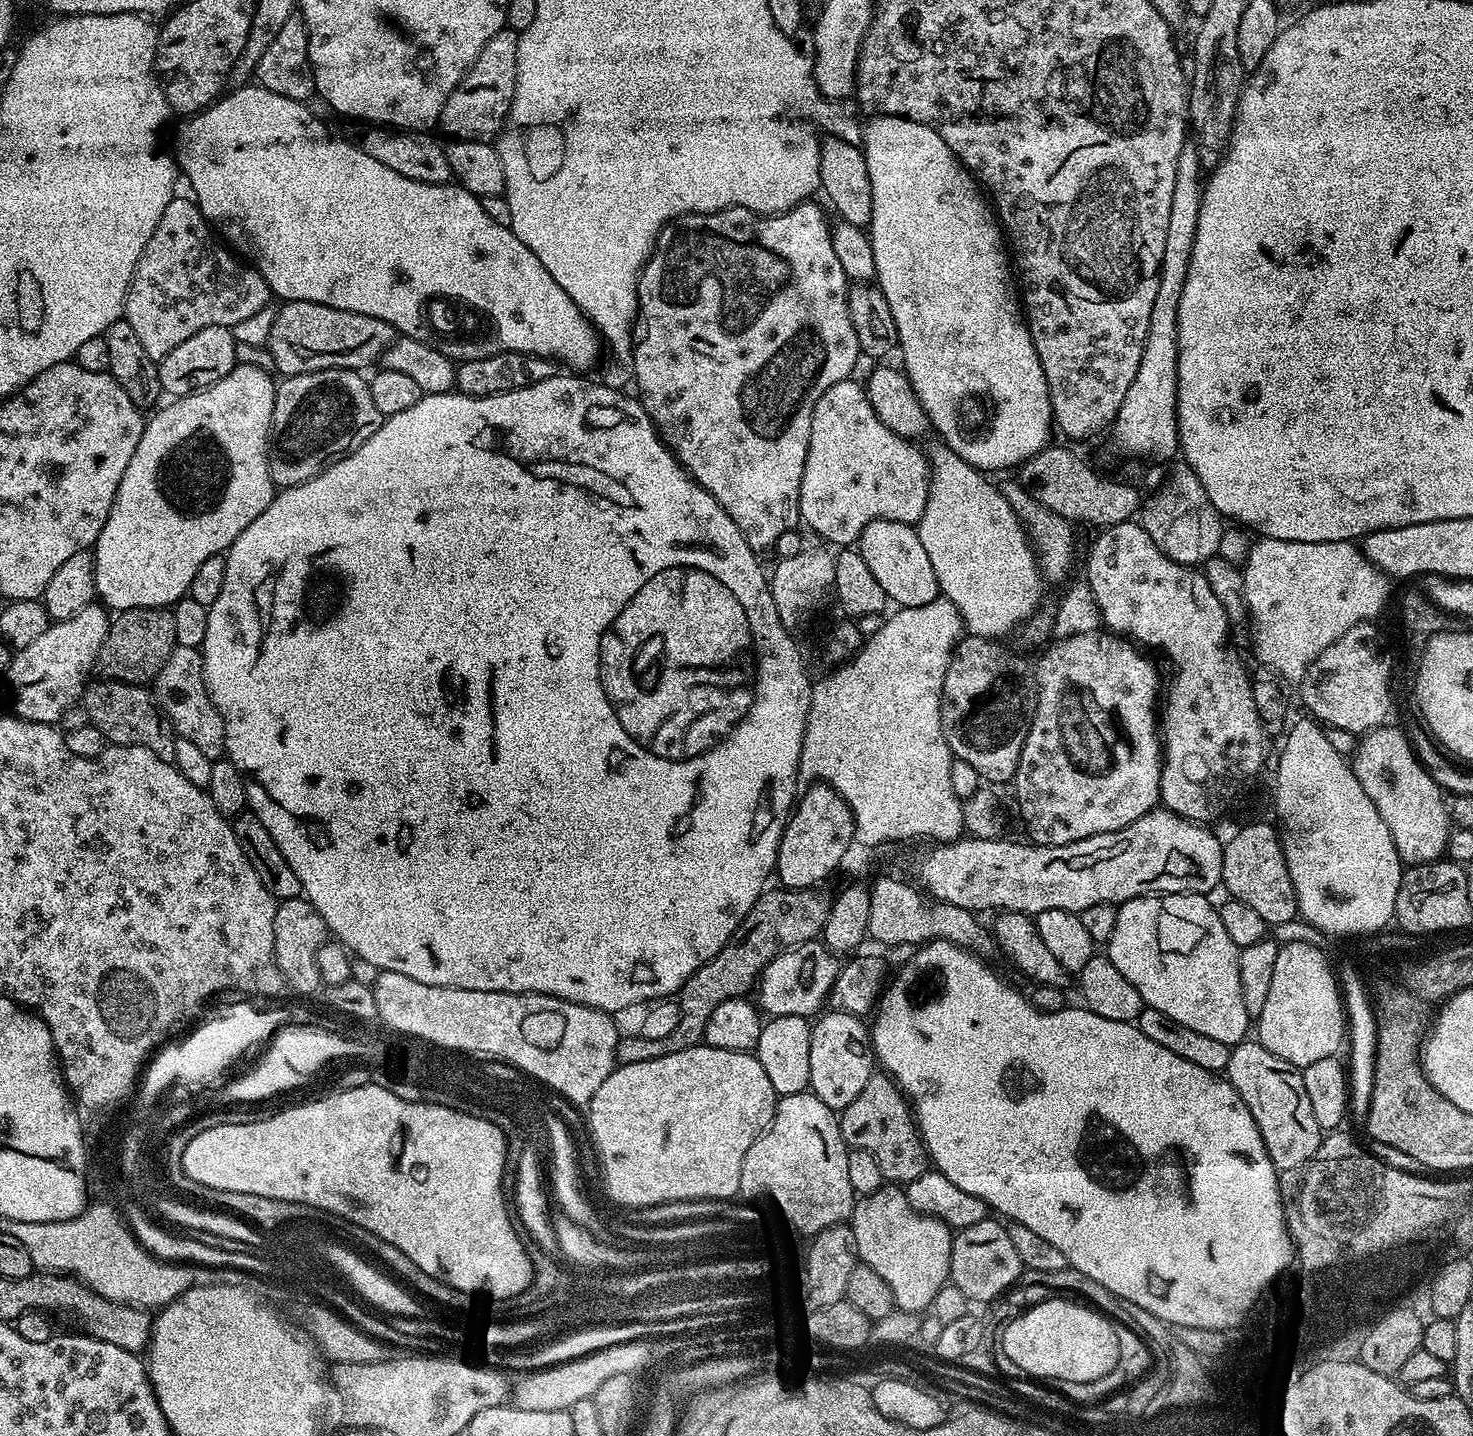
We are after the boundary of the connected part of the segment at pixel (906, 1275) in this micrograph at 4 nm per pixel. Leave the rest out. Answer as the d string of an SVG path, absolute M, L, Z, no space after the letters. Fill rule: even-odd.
M885 1186L869 1196L860 1196L852 1208L850 1227L859 1263L870 1267L890 1286L895 1307L913 1314L923 1313L923 1308L924 1311L931 1309L934 1294L938 1294L938 1290L950 1280L953 1229L938 1218L915 1212L908 1201L907 1191L900 1186Z

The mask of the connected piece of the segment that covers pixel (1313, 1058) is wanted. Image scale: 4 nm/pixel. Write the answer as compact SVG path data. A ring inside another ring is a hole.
M1304 940L1280 944L1266 1003L1262 1006L1262 1014L1254 1020L1254 1036L1263 1048L1270 1050L1270 1054L1278 1054L1282 1062L1301 1070L1310 1066L1310 1062L1318 1062L1321 1058L1330 1058L1339 1053L1340 1043L1343 1045L1346 1040L1344 999L1341 996L1337 973L1333 965L1328 965L1322 949L1315 948Z

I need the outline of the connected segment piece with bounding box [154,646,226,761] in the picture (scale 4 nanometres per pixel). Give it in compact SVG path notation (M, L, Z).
M178 646L174 649L154 681L154 691L179 739L194 742L194 746L198 746L198 750L202 750L202 754L206 754L206 758L212 761L225 755L226 726L208 693L204 677L204 655L200 648Z

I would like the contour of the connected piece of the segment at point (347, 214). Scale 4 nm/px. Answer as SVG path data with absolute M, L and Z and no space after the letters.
M240 86L232 91L236 92L230 93L231 91L229 91L227 94L221 95L219 99L209 104L208 107L203 108L198 113L189 115L187 119L185 119L188 121L180 128L180 156L178 152L178 168L183 175L184 172L188 175L188 184L192 187L193 192L191 192L191 195L194 197L196 205L200 208L200 213L204 215L205 220L208 221L209 225L214 226L215 231L219 233L241 257L249 258L248 256L253 256L253 258L256 259L256 261L254 261L254 267L257 272L262 274L262 278L267 282L273 297L279 298L279 296L281 296L279 299L284 302L290 300L309 300L310 302L318 302L322 306L334 306L334 310L350 310L354 314L366 314L370 318L382 318L382 322L389 324L399 335L408 336L412 332L420 332L420 300L424 300L424 296L428 296L428 292L452 292L452 296L464 296L464 300L472 300L472 304L477 304L479 308L485 308L486 311L492 315L492 320L496 320L496 329L500 331L500 340L504 340L504 344L510 345L510 352L542 356L553 362L559 362L561 365L563 365L562 363L569 364L569 366L572 367L569 369L572 370L588 370L584 368L592 368L595 366L596 359L600 356L600 348L602 352L602 341L596 329L592 327L592 323L581 314L578 310L578 306L570 298L570 294L566 294L562 288L558 286L558 282L554 282L554 278L550 278L550 274L546 268L542 266L542 262L538 262L538 258L534 258L530 246L526 246L521 242L512 232L511 227L498 226L498 222L494 222L494 218L490 218L490 214L486 214L482 210L480 197L470 194L470 190L461 188L460 185L455 182L427 184L422 181L412 181L410 178L398 174L397 171L390 170L388 166L382 165L377 159L370 158L370 154L366 154L359 143L354 142L354 144L351 144L350 141L343 140L340 136L335 136L335 134L308 109L309 105L307 103L291 100L290 98L282 98L282 94L274 94L270 90L259 86Z

